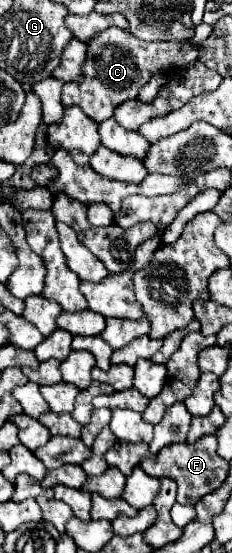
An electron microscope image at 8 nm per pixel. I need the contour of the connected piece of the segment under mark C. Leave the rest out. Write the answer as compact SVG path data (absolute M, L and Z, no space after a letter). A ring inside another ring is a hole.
M107 28L105 32L95 36L87 46L87 60L83 64L83 82L81 84L67 82L63 86L61 102L65 108L79 106L91 120L101 124L103 120L113 116L113 110L119 104L137 98L139 88L145 82L149 82L153 72L159 72L161 68L177 70L195 60L197 60L197 48L193 42L143 42L121 28Z

